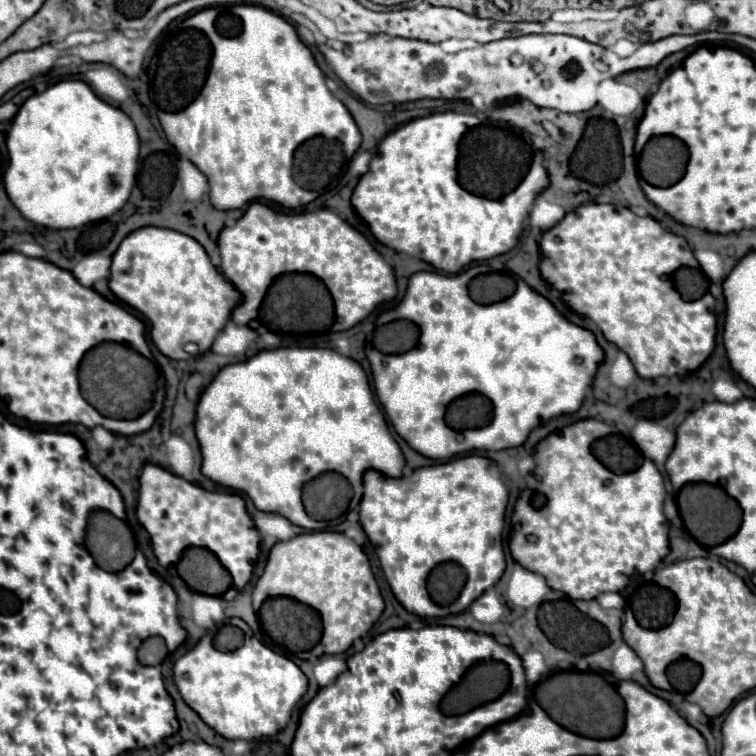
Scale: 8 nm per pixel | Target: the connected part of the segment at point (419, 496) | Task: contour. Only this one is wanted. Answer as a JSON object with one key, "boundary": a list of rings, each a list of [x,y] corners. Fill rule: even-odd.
{"boundary":[[[468,455],[416,469],[410,477],[404,477],[404,483],[402,479],[384,477],[384,473],[374,469],[366,471],[360,523],[370,543],[376,547],[392,593],[406,611],[420,617],[446,617],[464,611],[504,573],[502,529],[506,505],[508,489],[500,477],[498,465],[488,457]],[[460,591],[462,599],[456,599]]]}

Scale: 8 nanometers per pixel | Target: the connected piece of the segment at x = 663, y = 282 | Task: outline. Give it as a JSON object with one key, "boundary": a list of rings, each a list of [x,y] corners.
{"boundary":[[[594,203],[594,205],[582,205],[570,213],[566,213],[566,217],[554,225],[552,229],[548,229],[544,235],[542,235],[542,241],[540,241],[540,247],[542,247],[542,253],[546,255],[546,261],[540,263],[540,273],[542,277],[552,285],[556,287],[562,297],[564,297],[564,303],[574,309],[576,313],[582,313],[586,317],[590,317],[604,333],[604,337],[612,343],[616,343],[628,357],[630,361],[634,363],[638,375],[642,379],[654,379],[654,377],[672,377],[672,375],[684,375],[684,373],[690,373],[690,371],[696,371],[706,359],[708,355],[712,353],[714,349],[714,343],[716,343],[716,315],[710,313],[708,308],[708,301],[680,301],[680,293],[676,289],[672,289],[672,275],[676,270],[680,269],[684,265],[686,267],[698,268],[699,263],[688,245],[688,241],[680,235],[674,235],[670,231],[666,231],[656,219],[652,217],[638,217],[636,213],[632,213],[630,209],[626,207],[616,207],[616,205],[600,205],[600,203]]]}

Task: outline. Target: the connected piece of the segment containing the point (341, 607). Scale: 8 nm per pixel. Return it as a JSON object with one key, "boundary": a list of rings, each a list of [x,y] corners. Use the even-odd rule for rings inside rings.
{"boundary":[[[314,531],[280,541],[272,547],[266,569],[254,587],[252,601],[258,611],[264,599],[282,595],[318,609],[324,635],[310,651],[310,657],[320,657],[344,653],[356,639],[370,631],[384,611],[384,599],[376,587],[368,557],[352,539],[334,531]]]}

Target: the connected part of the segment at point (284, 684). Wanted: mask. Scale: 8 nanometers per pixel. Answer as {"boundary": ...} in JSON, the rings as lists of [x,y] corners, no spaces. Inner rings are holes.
{"boundary":[[[208,633],[200,643],[174,663],[174,681],[184,697],[184,701],[202,717],[202,721],[212,727],[224,739],[260,739],[280,733],[290,721],[294,705],[302,699],[308,689],[308,679],[300,667],[288,657],[272,651],[254,635],[246,637],[244,645],[236,651],[222,653],[214,647],[214,635]]]}

